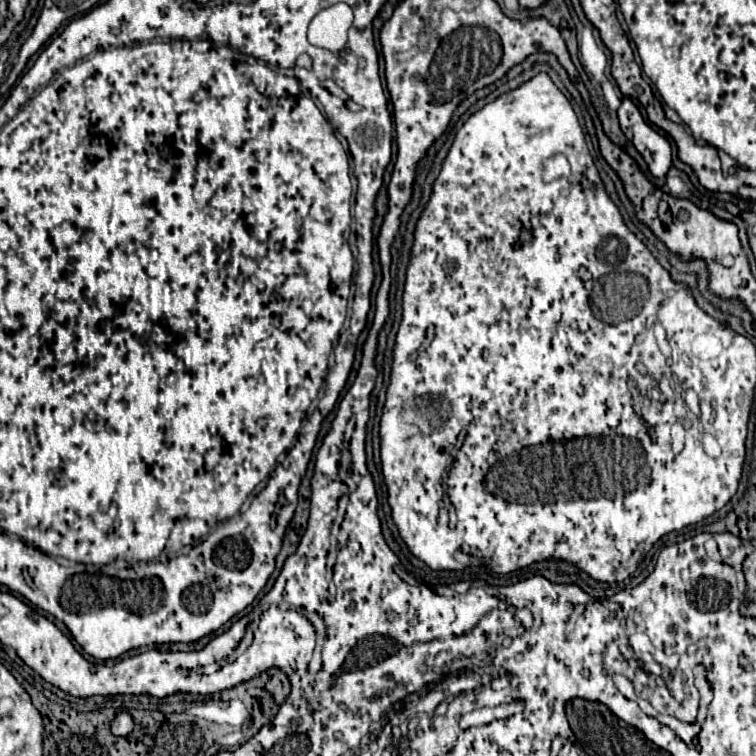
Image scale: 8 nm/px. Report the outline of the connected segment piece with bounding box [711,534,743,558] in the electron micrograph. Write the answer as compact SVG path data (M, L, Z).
M711 534L711 538L715 538L715 542L717 542L717 550L719 550L719 554L725 558L725 556L729 556L733 550L737 550L743 542L739 540L739 538L735 538L735 536L731 536L731 534Z

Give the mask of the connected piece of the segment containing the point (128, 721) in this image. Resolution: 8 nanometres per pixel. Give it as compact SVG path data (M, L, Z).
M121 712L111 722L111 728L113 728L113 732L117 732L117 736L125 736L133 730L133 718L127 712Z

